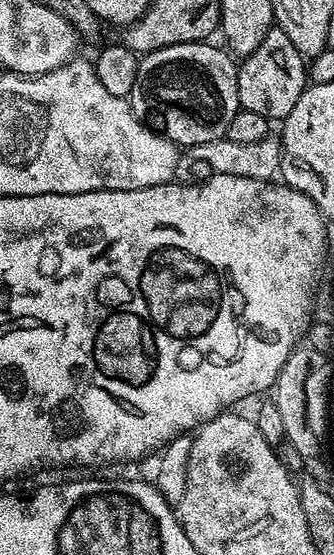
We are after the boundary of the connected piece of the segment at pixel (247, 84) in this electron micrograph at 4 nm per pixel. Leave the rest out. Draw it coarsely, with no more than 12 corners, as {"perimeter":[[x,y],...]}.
{"perimeter":[[277,27],[238,65],[238,103],[285,119],[308,65]]}

